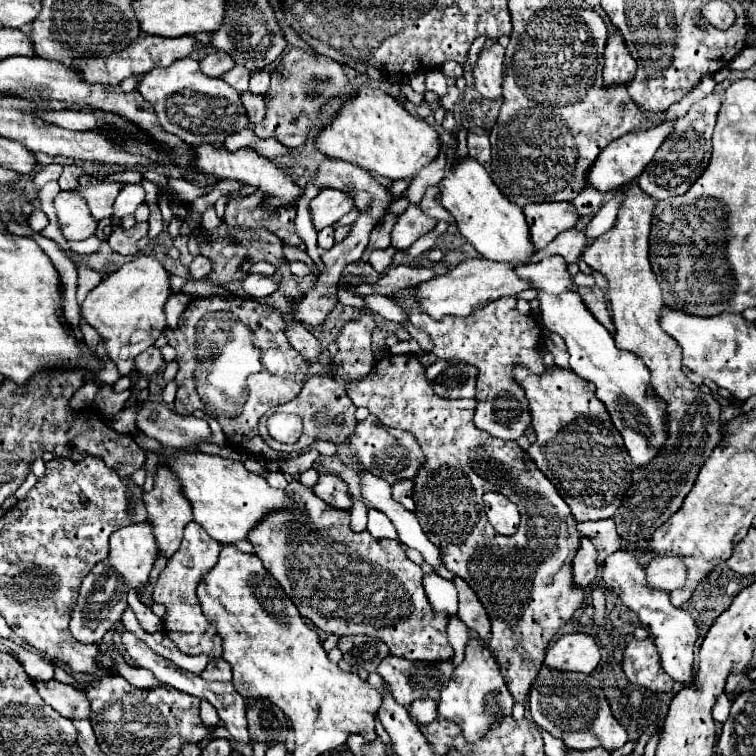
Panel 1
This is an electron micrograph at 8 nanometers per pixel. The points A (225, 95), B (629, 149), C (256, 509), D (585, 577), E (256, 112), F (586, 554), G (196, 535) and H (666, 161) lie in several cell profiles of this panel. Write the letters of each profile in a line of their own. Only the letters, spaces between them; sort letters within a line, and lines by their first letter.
A
B
C
D F
E
G
H

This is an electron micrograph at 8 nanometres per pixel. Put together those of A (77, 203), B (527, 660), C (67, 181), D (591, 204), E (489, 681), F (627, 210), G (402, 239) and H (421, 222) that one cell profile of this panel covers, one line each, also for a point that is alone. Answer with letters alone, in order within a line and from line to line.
A
B
C
D
E
F
G H

